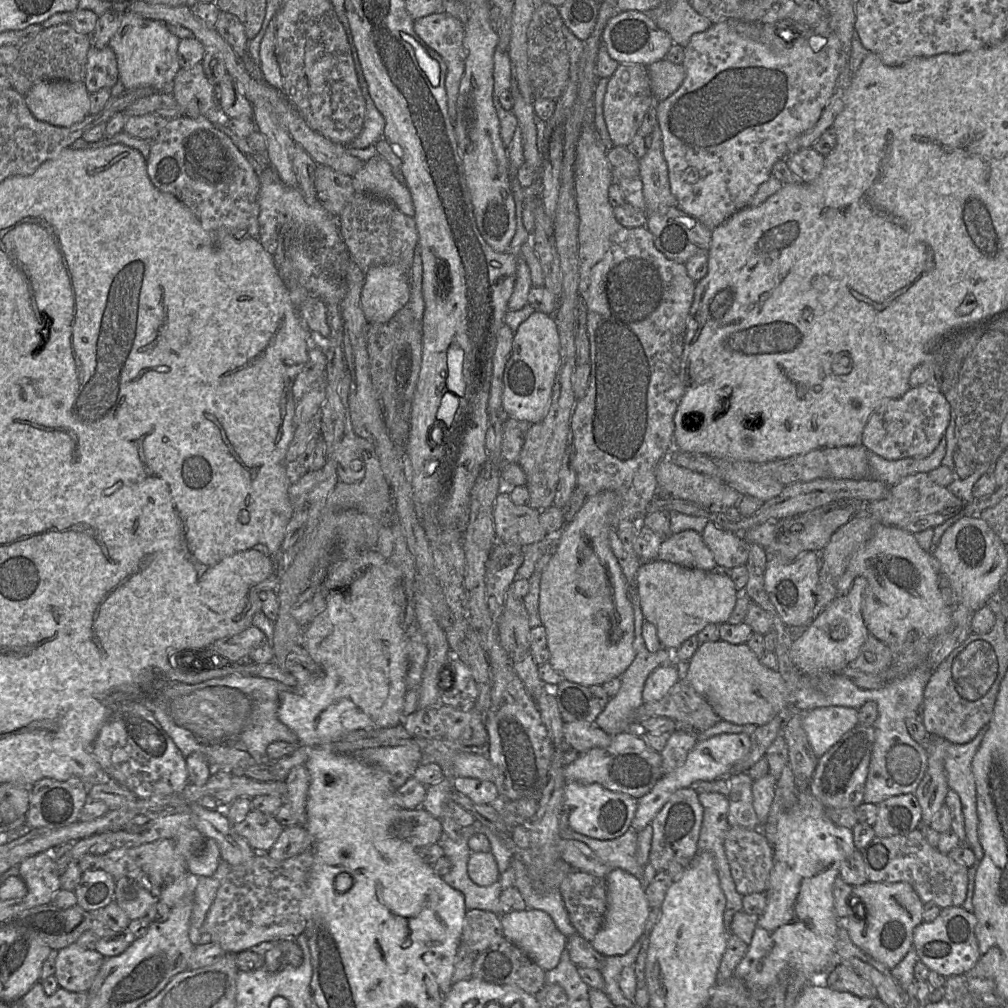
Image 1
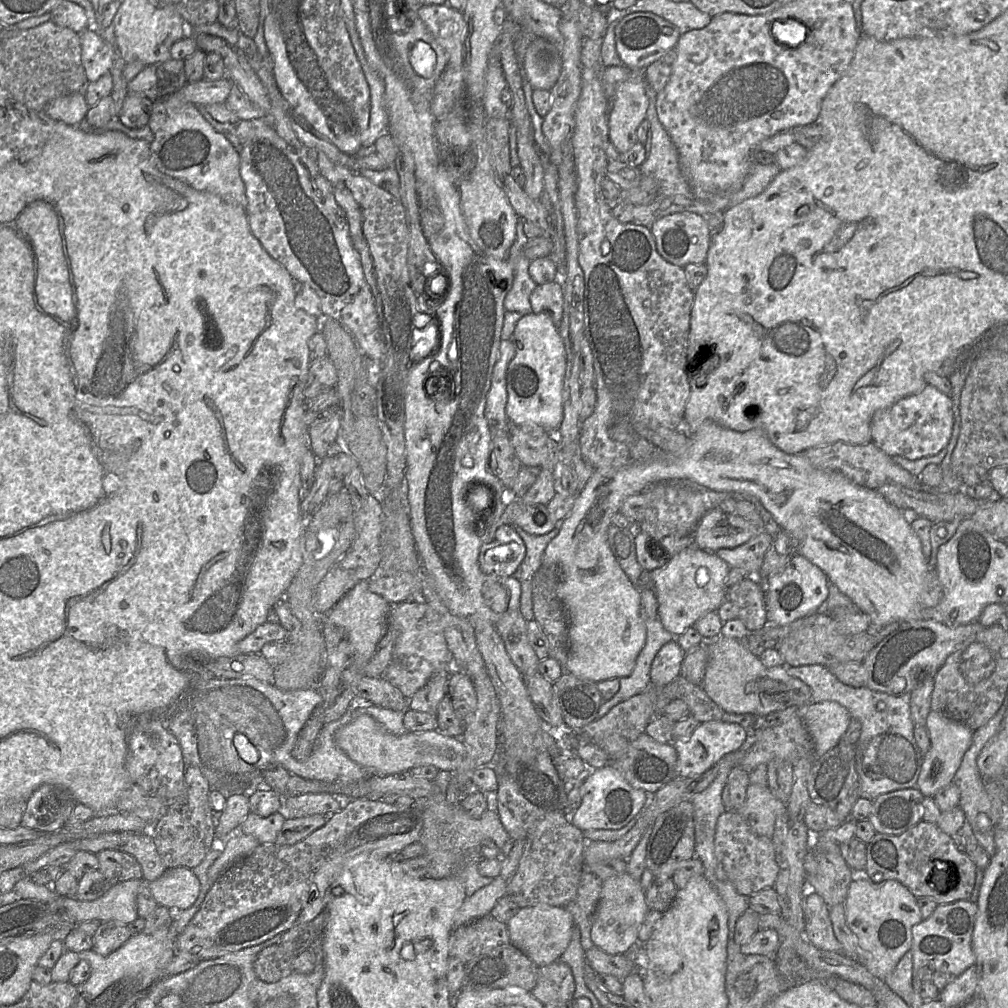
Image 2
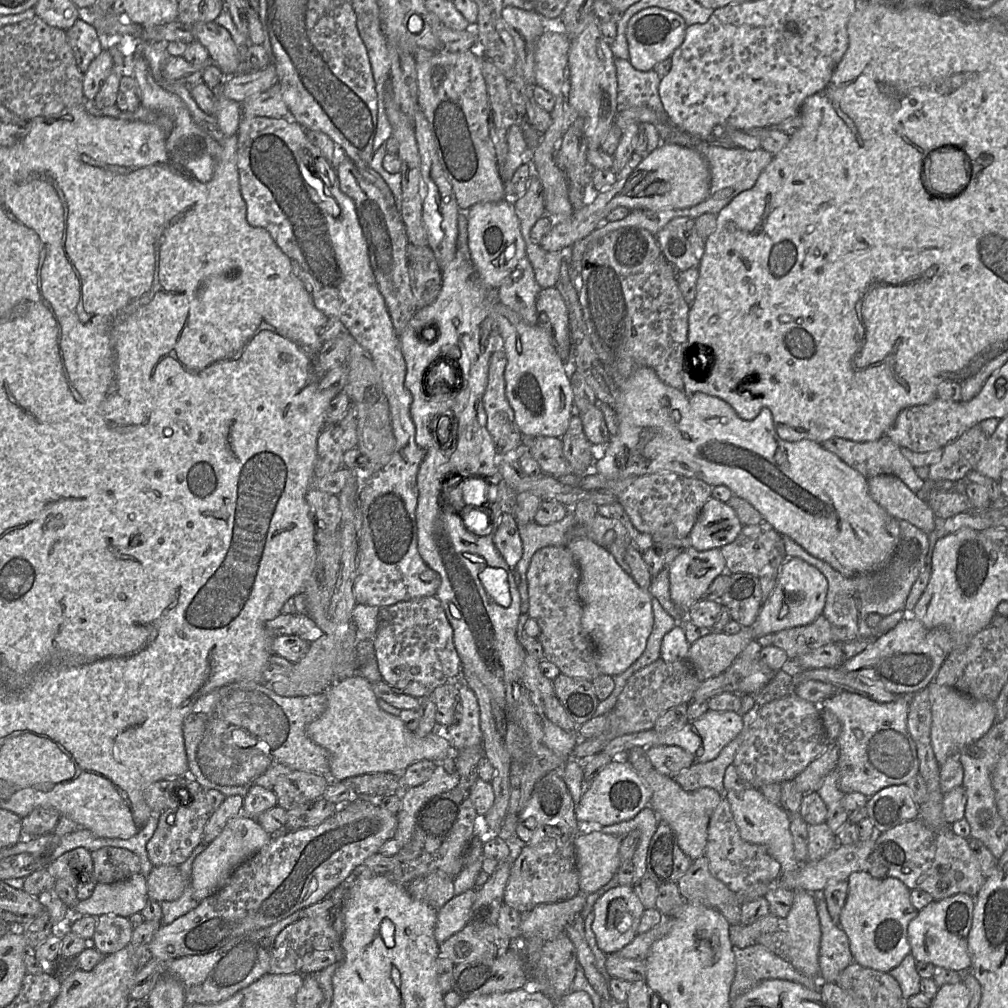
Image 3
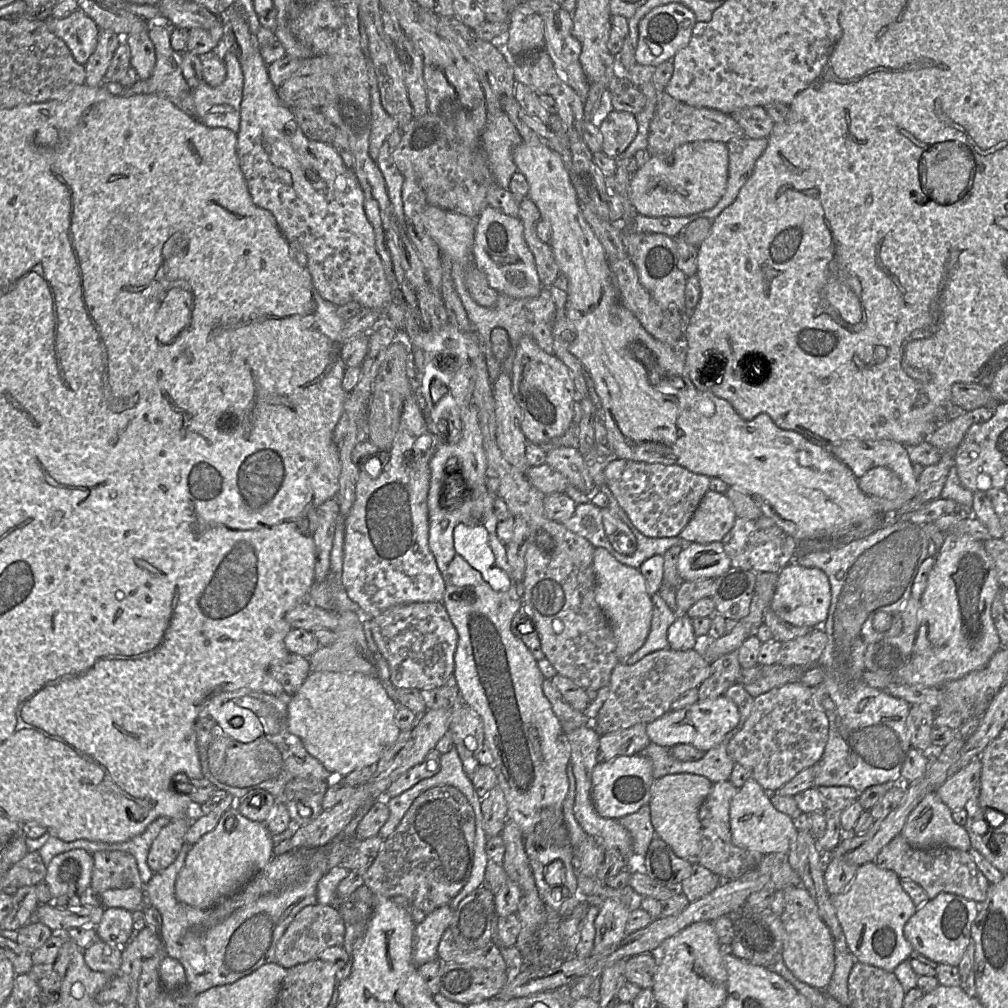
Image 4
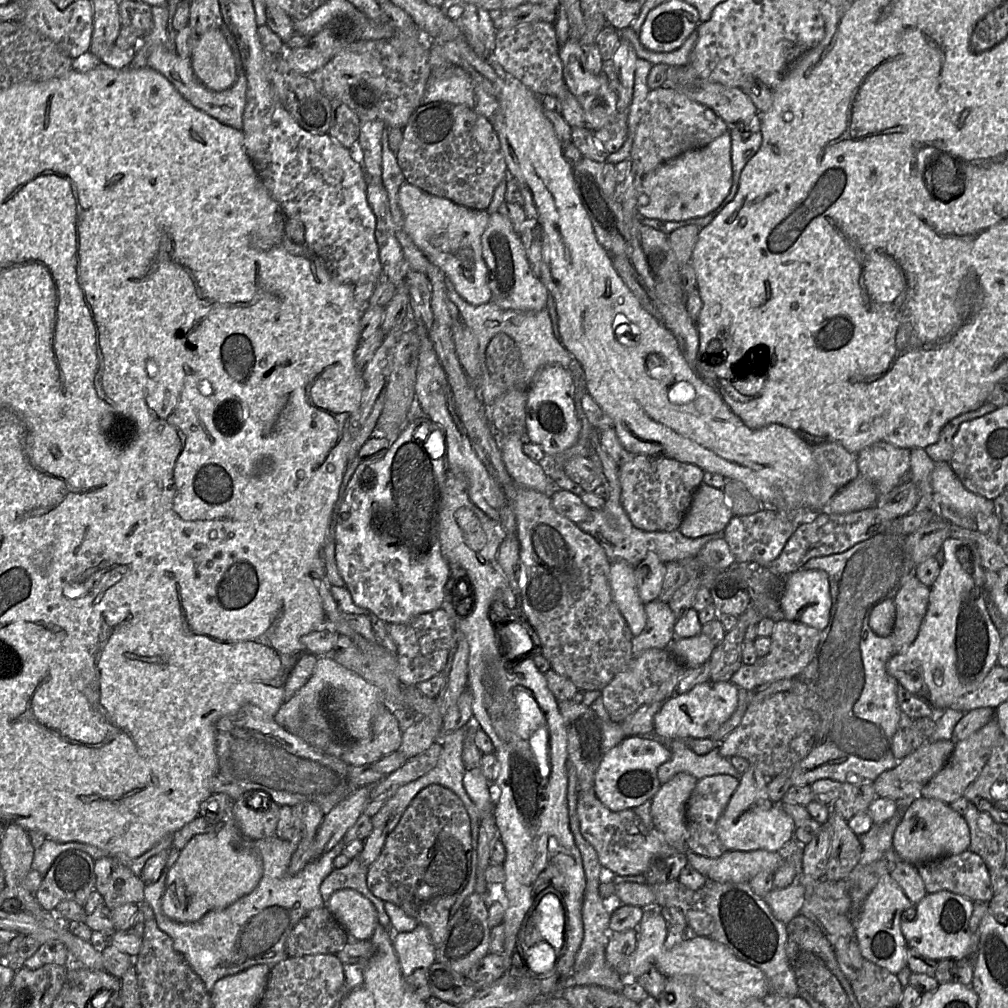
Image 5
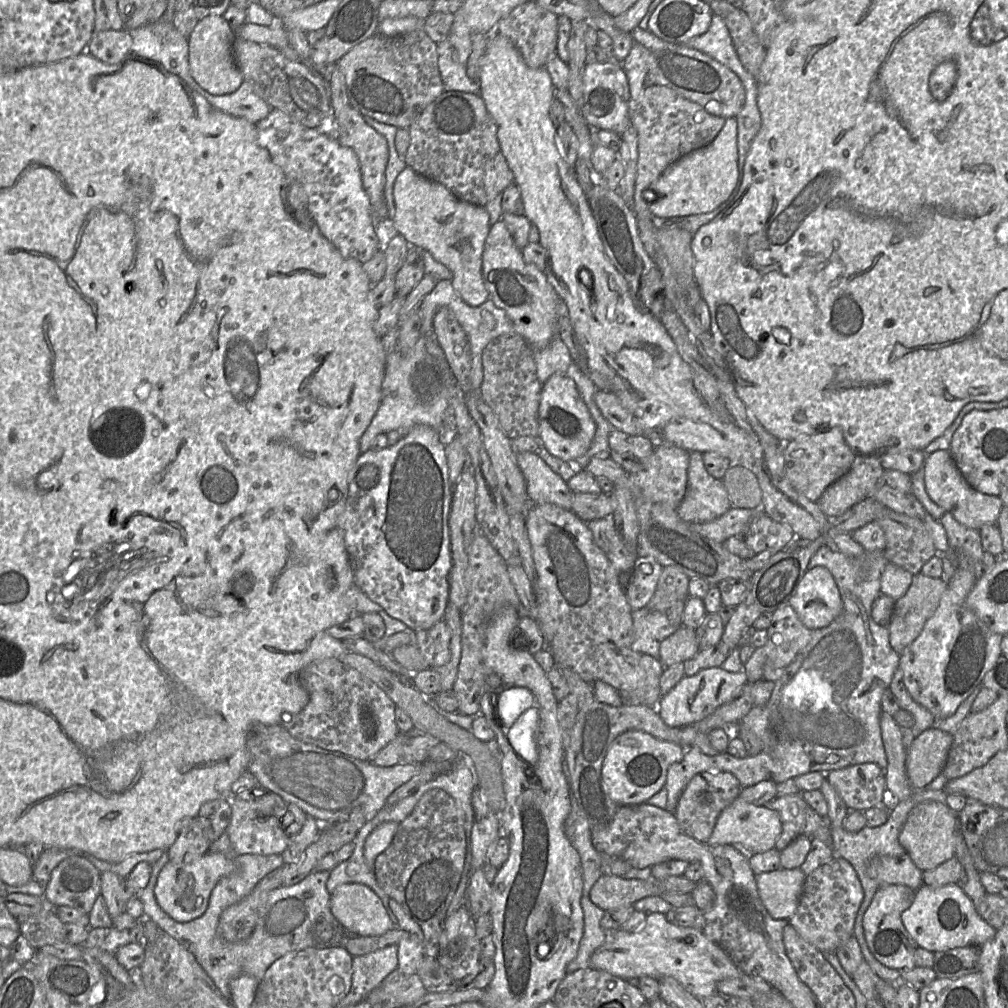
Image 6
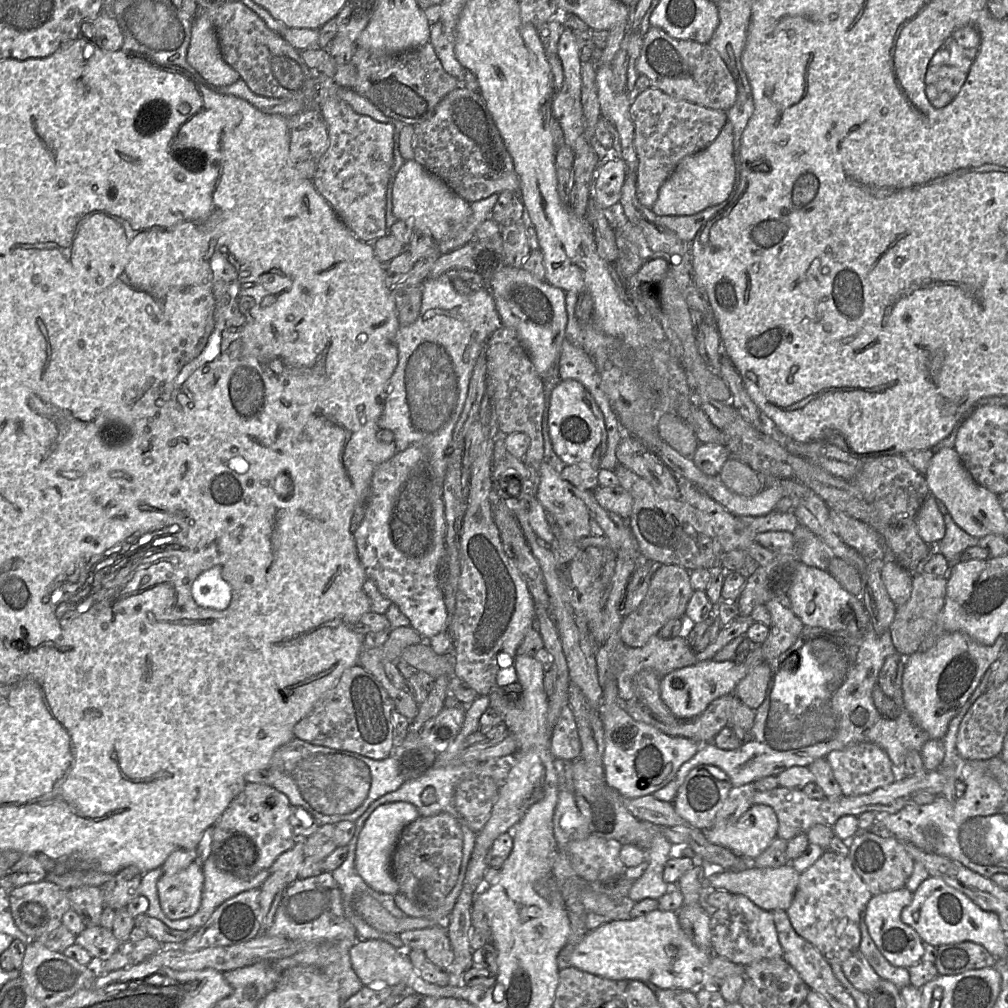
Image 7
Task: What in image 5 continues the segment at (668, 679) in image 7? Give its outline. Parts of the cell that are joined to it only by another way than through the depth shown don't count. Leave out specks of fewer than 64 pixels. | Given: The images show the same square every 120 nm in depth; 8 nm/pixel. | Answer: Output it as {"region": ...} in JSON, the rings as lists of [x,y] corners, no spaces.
{"region":[[[731,681],[697,684],[682,694],[673,694],[653,718],[653,732],[672,739],[710,738],[735,712],[738,704],[738,687]]]}

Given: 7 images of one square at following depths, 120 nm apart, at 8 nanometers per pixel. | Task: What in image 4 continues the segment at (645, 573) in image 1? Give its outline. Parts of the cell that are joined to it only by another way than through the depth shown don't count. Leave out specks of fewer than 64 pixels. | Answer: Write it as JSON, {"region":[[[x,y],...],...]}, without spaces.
{"region":[[[722,541],[709,544],[691,543],[679,555],[677,570],[683,581],[715,579],[731,567]]]}

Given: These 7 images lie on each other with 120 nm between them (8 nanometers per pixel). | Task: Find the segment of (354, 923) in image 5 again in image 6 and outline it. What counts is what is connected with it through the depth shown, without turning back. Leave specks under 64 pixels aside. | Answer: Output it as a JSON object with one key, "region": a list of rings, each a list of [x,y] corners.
{"region":[[[344,883],[331,894],[333,916],[355,936],[381,936],[394,929],[382,901],[366,885]]]}

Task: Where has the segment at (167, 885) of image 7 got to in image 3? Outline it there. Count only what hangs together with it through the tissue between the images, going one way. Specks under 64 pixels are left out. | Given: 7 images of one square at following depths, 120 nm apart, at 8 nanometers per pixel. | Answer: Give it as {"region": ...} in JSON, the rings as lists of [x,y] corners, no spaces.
{"region":[[[242,813],[230,819],[222,832],[193,861],[190,886],[194,898],[201,902],[217,892],[226,884],[233,871],[241,863],[261,850],[271,839],[272,836],[263,829],[255,818]]]}

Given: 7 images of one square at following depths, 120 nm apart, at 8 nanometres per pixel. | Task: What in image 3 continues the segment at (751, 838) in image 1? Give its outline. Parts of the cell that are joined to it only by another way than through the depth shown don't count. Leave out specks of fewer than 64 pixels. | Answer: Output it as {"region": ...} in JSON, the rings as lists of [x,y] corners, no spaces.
{"region":[[[725,796],[721,797],[710,816],[704,856],[708,860],[711,874],[735,893],[744,891],[758,882],[775,881],[781,874],[780,863],[770,855],[764,845],[751,844],[741,838]]]}

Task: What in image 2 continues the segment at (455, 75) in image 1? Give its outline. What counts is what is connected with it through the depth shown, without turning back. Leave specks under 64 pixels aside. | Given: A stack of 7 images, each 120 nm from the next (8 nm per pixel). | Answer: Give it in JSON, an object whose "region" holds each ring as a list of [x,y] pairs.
{"region":[[[449,4],[421,6],[419,18],[449,55],[448,66],[464,68],[467,25],[463,12]]]}

